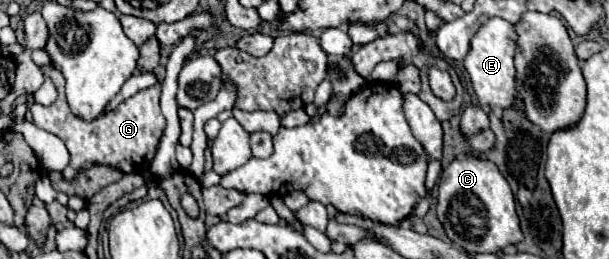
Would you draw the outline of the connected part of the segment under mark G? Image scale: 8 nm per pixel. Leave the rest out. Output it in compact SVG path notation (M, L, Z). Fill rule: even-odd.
M42 67L42 71L48 73L52 83L56 85L58 99L50 107L32 103L30 113L32 113L36 127L60 137L66 143L70 151L70 165L68 169L62 171L62 175L66 179L74 179L78 169L88 169L94 163L116 167L122 173L142 173L144 167L154 159L156 147L166 127L166 121L160 113L160 85L138 91L130 99L122 101L114 111L102 113L94 121L84 121L70 111L70 105L64 95L64 85L66 85L64 75L52 67Z

